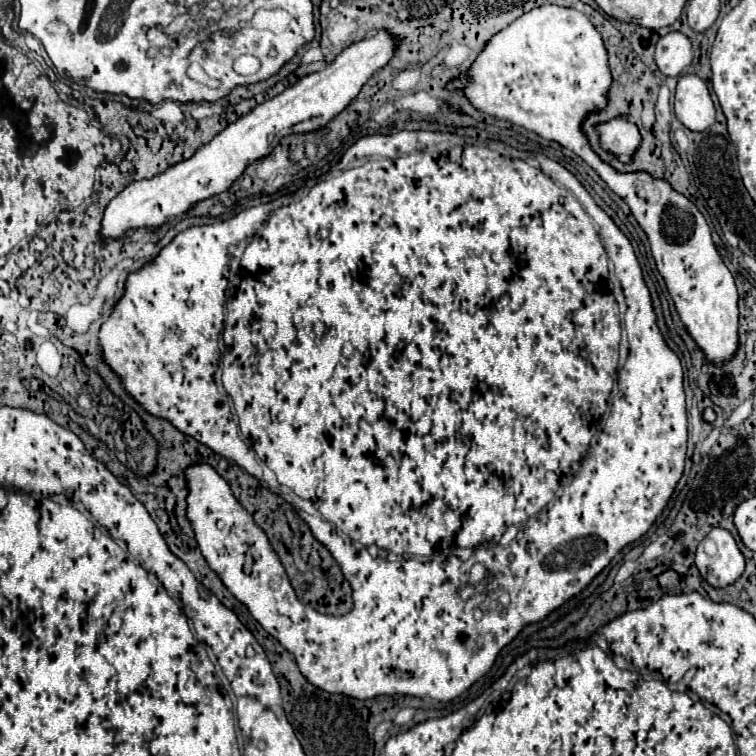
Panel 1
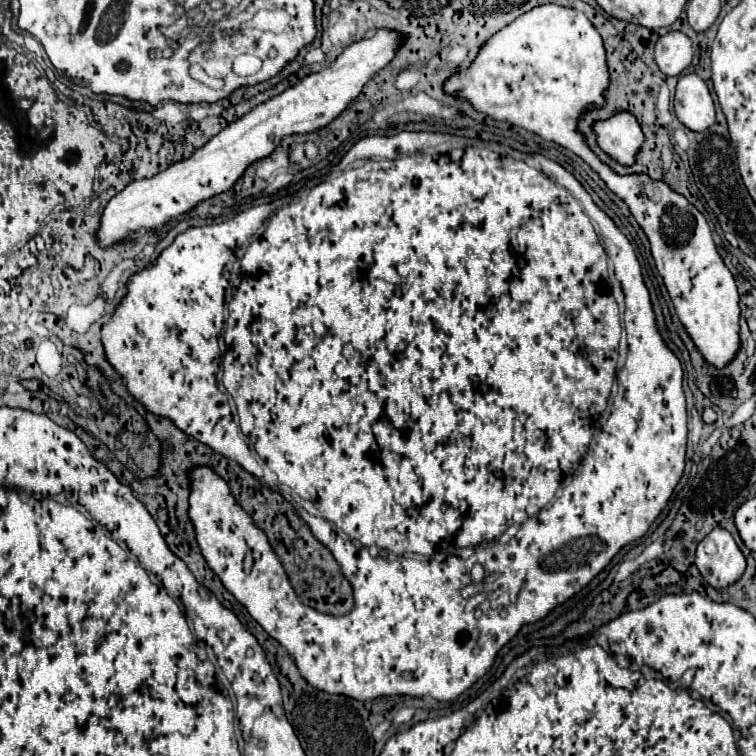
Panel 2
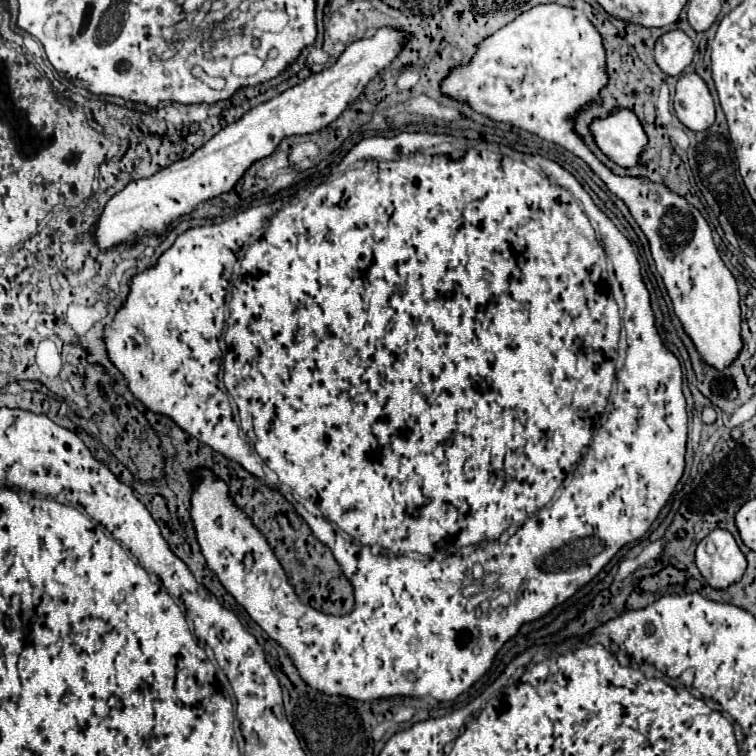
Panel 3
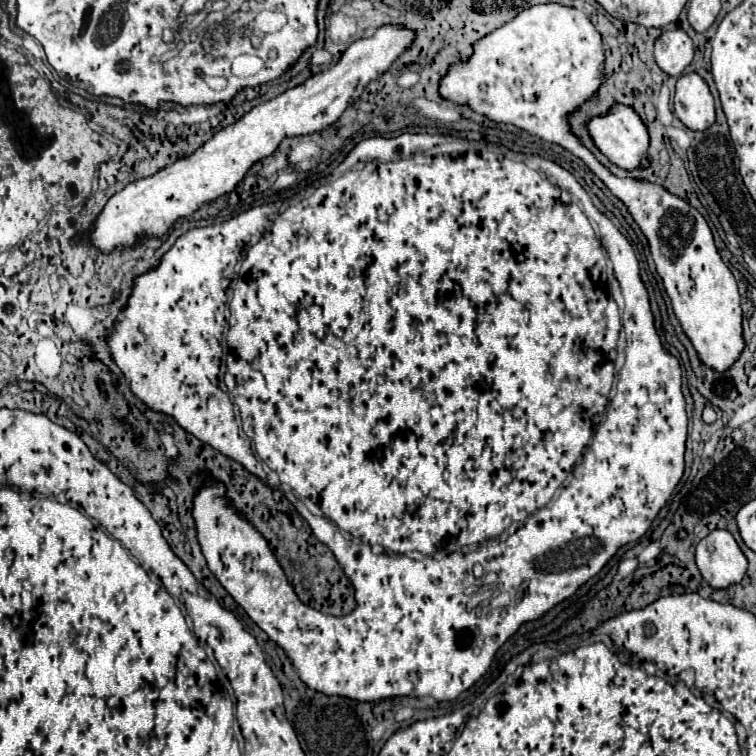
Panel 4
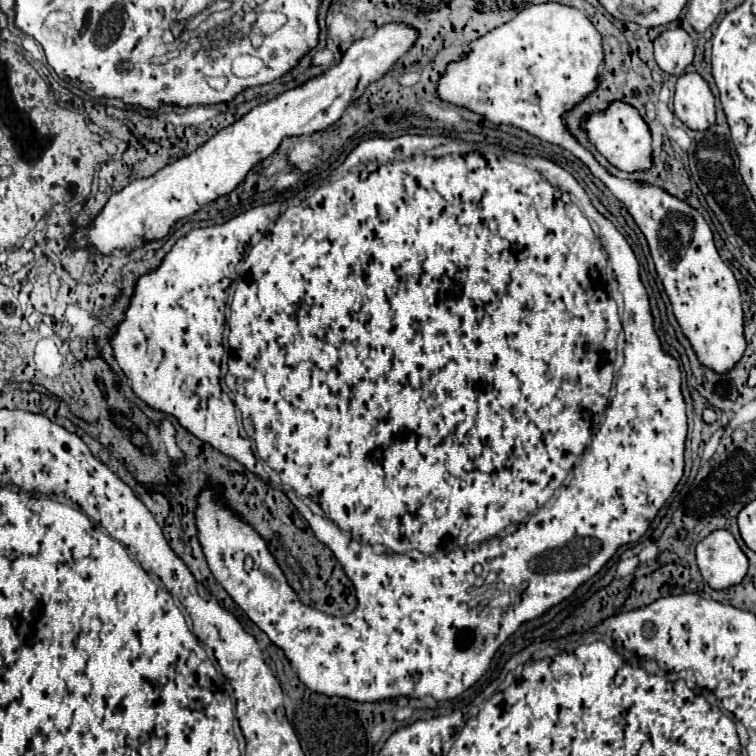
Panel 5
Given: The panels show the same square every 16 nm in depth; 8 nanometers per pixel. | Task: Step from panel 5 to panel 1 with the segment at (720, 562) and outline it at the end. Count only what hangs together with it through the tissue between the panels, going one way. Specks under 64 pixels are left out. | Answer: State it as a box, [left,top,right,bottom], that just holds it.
[696,528,746,588]

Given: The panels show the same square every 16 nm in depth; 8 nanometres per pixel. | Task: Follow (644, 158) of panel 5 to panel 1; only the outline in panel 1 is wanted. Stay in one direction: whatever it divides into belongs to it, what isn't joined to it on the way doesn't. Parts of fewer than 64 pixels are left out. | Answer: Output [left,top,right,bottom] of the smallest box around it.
[596,114,642,164]

